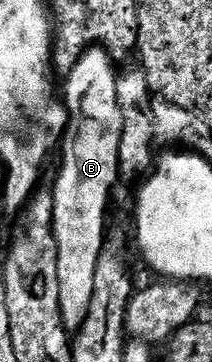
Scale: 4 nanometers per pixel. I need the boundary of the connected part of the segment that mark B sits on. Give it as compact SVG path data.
M104 49L84 51L77 63L67 73L63 102L73 136L65 147L57 180L51 184L53 193L53 232L59 249L59 309L66 331L76 333L85 323L91 309L91 293L95 293L95 265L99 265L99 253L105 244L105 214L109 211L109 194L119 180L121 166L121 130L124 127L119 98L119 71L113 68L115 60Z

